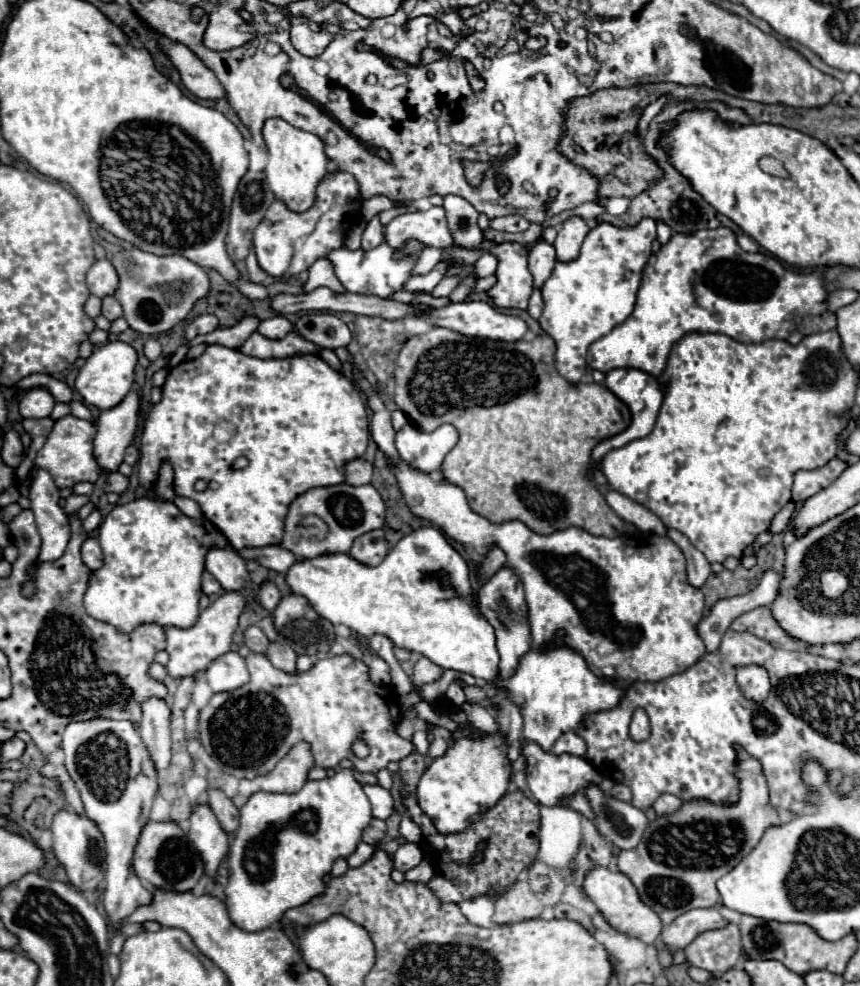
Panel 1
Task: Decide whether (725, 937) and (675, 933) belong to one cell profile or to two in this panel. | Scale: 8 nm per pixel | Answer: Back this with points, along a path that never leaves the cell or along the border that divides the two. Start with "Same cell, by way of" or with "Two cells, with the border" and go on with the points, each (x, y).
Two cells, with the border (684, 951), (686, 949), (686, 946), (689, 946), (700, 934), (702, 934), (702, 932), (725, 928), (729, 924), (729, 922)

